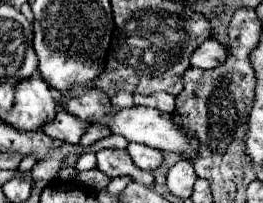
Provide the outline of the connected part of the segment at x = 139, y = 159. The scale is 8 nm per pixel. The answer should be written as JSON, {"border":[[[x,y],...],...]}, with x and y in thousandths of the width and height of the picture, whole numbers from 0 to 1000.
{"border":[[[494,700],[487,709],[487,759],[502,768],[510,808],[532,828],[532,837],[593,837],[608,808],[616,808],[616,749],[608,739],[586,739],[570,719],[548,719],[548,709],[510,709]]]}

